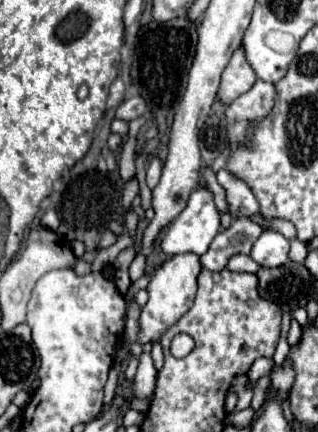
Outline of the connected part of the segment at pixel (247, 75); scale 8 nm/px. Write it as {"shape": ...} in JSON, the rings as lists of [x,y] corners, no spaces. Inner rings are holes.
{"shape":[[[240,46],[234,52],[230,64],[226,66],[226,70],[222,74],[222,84],[218,90],[220,102],[224,102],[224,104],[232,102],[240,94],[248,92],[254,86],[254,82],[256,82],[256,74],[244,56],[244,48]]]}

